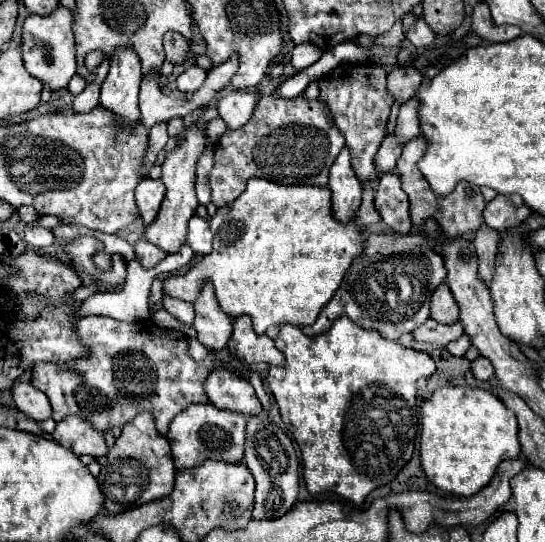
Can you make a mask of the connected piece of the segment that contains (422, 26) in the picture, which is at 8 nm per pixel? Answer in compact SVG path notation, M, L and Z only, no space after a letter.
M418 18L412 28L406 32L406 38L416 46L416 48L428 48L432 46L436 34L430 30L430 26L424 22L424 18Z

